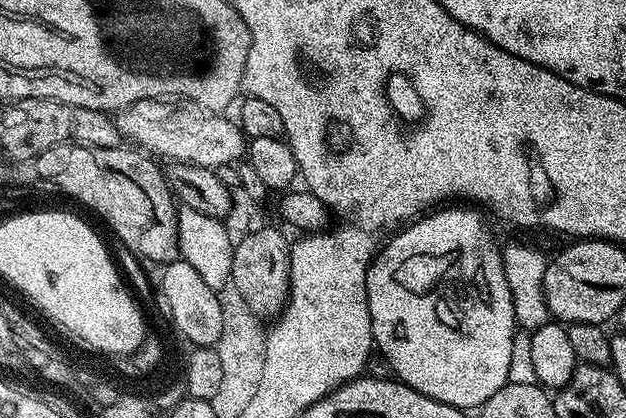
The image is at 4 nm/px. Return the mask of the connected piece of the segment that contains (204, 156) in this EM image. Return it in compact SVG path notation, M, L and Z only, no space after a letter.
M152 98L149 100L138 100L129 106L118 109L114 113L113 119L117 127L119 127L120 137L131 139L132 143L139 145L148 153L161 156L168 156L166 159L171 162L181 164L192 164L193 166L201 166L202 168L210 168L212 170L223 170L226 164L238 165L244 159L245 153L249 147L248 137L243 135L243 129L239 127L234 119L231 120L227 114L216 114L206 110L194 110L195 112L186 112L182 108L182 103L172 102L167 98Z

